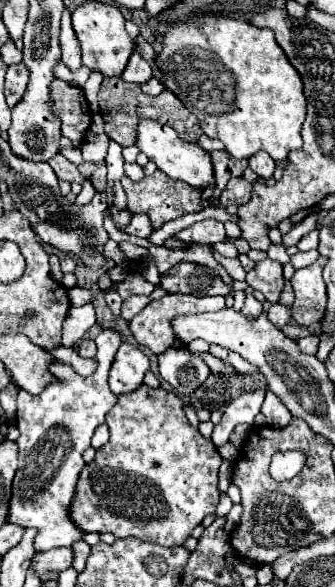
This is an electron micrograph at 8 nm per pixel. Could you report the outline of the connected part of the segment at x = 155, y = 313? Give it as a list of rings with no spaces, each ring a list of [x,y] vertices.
[[[168,293],[164,299],[160,301],[150,301],[148,307],[144,307],[142,313],[138,313],[132,321],[130,321],[130,331],[134,335],[134,339],[148,347],[150,351],[154,351],[156,355],[164,353],[172,341],[174,341],[174,331],[170,327],[170,321],[176,315],[194,315],[194,313],[206,313],[206,311],[220,311],[224,309],[224,297],[194,297],[194,295],[184,295],[184,293]]]

